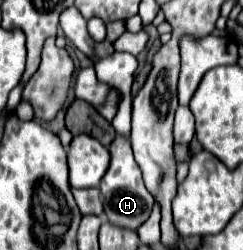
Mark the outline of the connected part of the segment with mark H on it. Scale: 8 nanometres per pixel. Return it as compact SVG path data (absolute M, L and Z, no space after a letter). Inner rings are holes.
M116 136L116 140L110 144L110 154L112 154L110 168L108 168L108 172L106 172L106 176L102 178L102 184L100 184L102 202L104 202L104 216L116 226L124 226L124 228L136 230L150 216L152 206L154 206L154 198L150 196L148 188L144 186L142 170L138 168L136 160L132 156L130 142L124 140L122 136Z

